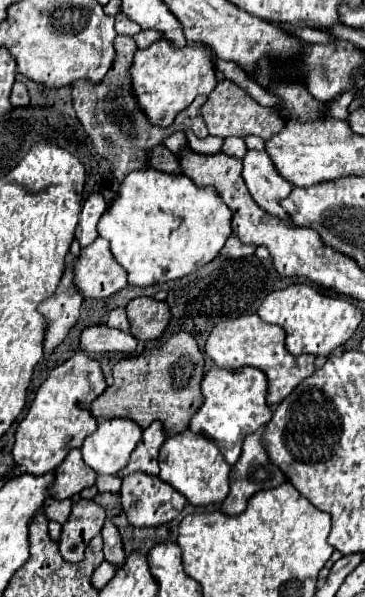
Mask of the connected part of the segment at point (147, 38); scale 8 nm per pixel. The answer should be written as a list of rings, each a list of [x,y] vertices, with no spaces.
[[[140,31],[140,33],[134,35],[132,39],[136,41],[138,49],[146,49],[146,47],[150,47],[154,41],[162,39],[162,33],[158,33],[158,31]]]

